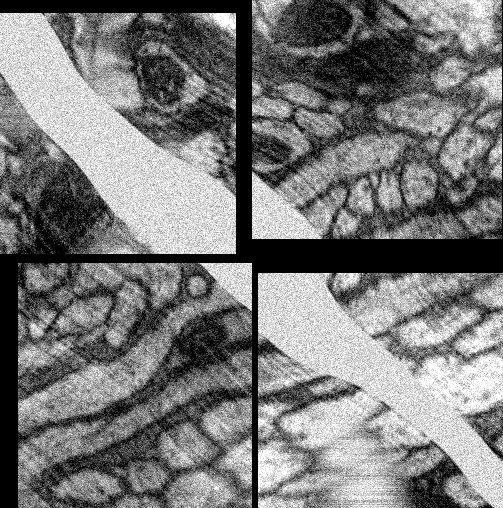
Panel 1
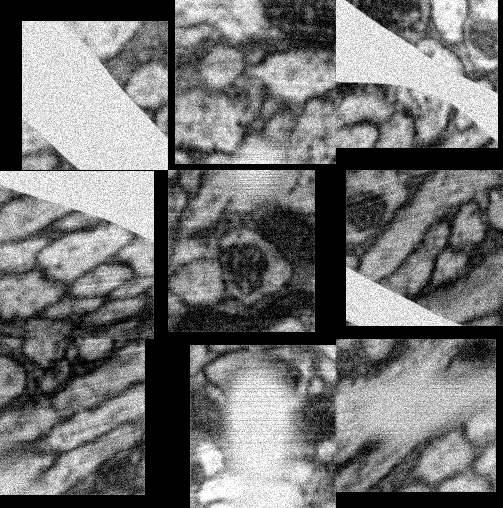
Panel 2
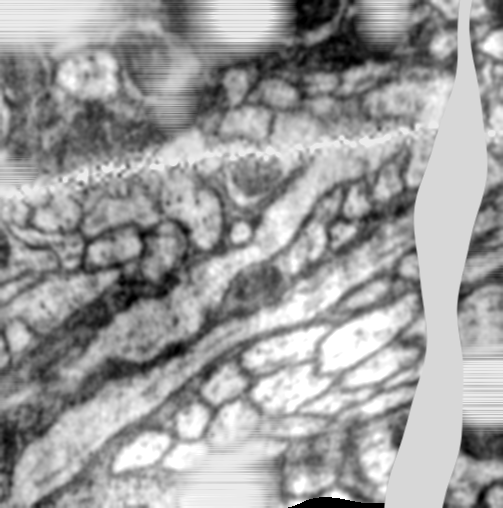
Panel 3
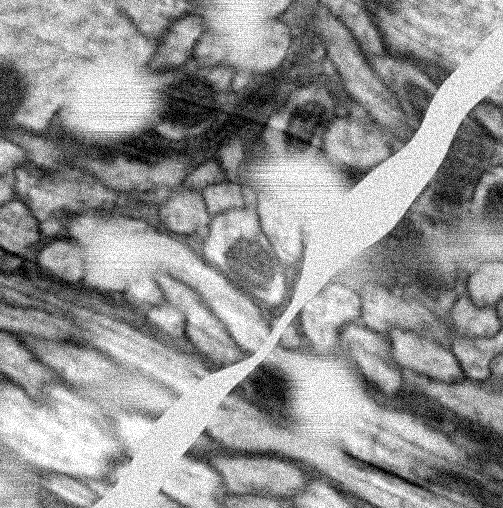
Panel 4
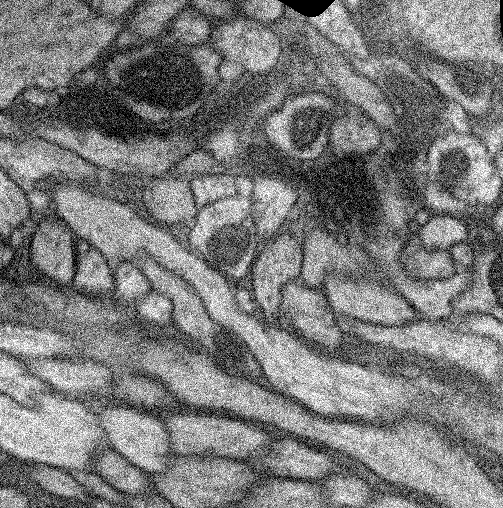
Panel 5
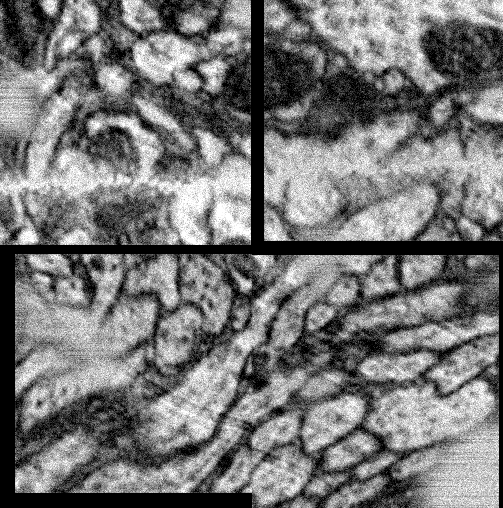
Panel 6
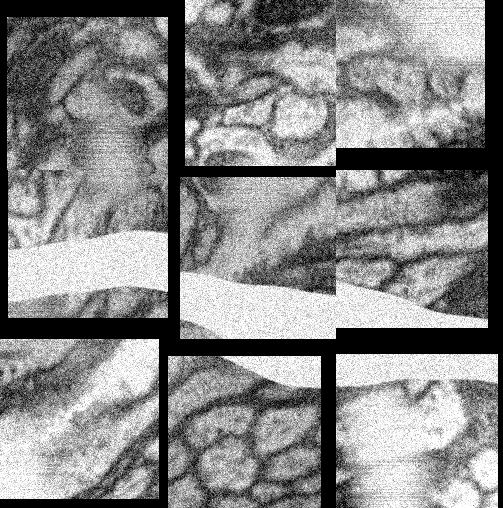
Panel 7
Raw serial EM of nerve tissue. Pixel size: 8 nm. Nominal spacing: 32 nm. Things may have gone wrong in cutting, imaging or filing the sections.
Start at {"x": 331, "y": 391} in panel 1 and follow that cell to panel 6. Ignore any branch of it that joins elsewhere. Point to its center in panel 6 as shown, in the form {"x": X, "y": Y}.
{"x": 327, "y": 383}

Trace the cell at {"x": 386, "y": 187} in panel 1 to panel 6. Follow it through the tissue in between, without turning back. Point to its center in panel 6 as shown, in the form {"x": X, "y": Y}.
{"x": 382, "y": 282}

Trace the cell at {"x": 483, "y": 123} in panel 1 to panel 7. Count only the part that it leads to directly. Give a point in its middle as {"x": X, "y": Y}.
{"x": 445, "y": 81}

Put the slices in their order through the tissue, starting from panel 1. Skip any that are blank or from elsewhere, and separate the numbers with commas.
1, 2, 3, 4, 5, 6, 7

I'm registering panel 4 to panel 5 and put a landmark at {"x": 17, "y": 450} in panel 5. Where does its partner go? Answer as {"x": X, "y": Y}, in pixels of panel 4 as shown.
{"x": 38, "y": 458}

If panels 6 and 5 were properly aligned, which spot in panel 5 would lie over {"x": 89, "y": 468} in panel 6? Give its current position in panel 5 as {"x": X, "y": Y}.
{"x": 432, "y": 419}

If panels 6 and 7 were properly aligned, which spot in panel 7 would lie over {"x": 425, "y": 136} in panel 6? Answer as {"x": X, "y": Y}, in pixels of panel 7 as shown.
{"x": 395, "y": 58}

